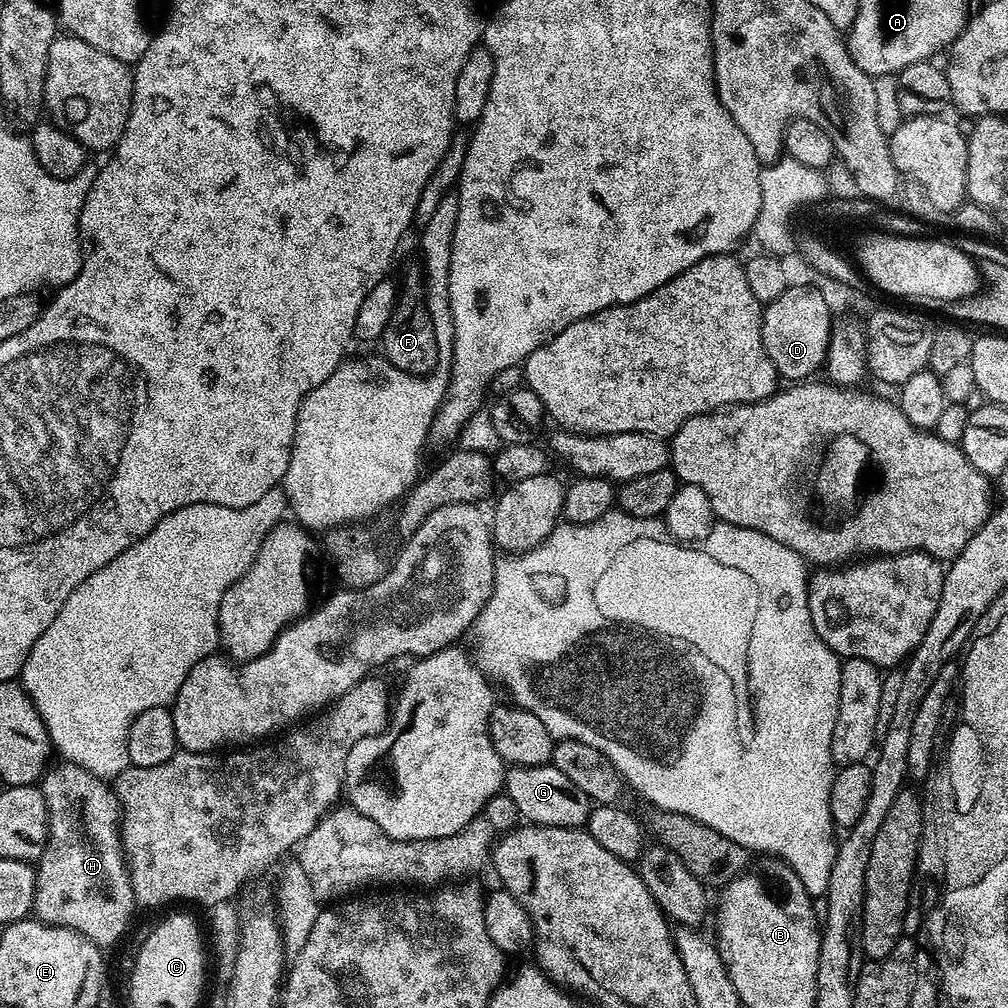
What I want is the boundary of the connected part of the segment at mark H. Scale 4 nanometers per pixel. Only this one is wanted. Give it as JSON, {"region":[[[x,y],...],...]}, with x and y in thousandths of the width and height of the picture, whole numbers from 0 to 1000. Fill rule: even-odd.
{"region":[[[60,756],[57,762],[52,760],[45,765],[38,781],[46,792],[48,838],[35,858],[36,886],[32,892],[35,912],[73,923],[100,938],[118,935],[119,928],[131,913],[133,902],[131,876],[119,839],[119,798],[115,795],[114,785],[103,778],[106,777],[100,771],[89,768],[89,764],[81,764],[76,758]]]}

